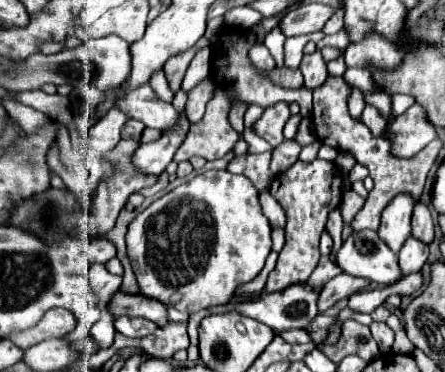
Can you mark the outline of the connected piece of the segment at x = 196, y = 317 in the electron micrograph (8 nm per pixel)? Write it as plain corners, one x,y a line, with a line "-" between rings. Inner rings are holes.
297,283
297,285
291,285
291,287
283,289
283,291
267,293
267,295
263,295
261,299
251,301
251,303
228,303
226,305
212,306
207,309
202,309
189,317
187,331
190,343
198,345
198,329
201,320
208,315
216,313
236,311
237,313
241,313
241,315
247,315
247,317
255,319
255,321
265,323
265,325
271,327
275,333
281,333
281,331
287,331
287,329
303,329
303,327
307,327
307,325
319,315
319,309
317,309
317,297
319,297
319,295
317,295
317,291
311,289
311,285
307,285
307,283

